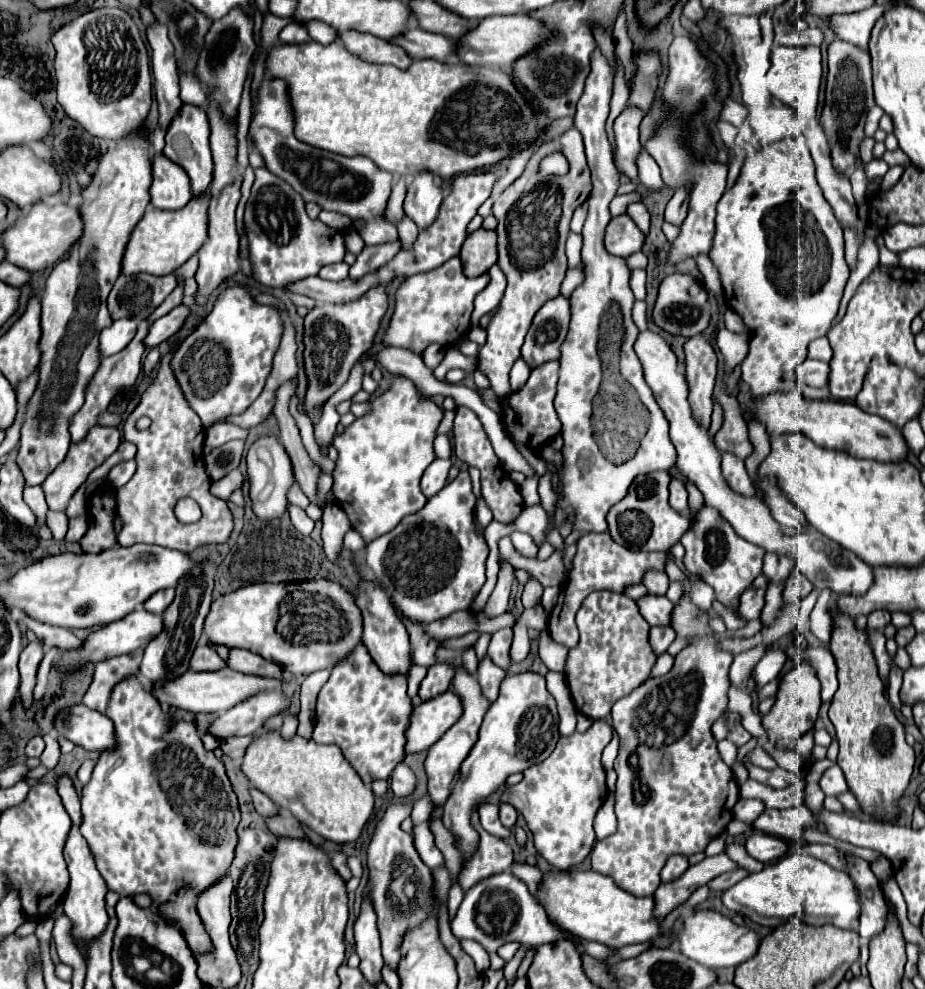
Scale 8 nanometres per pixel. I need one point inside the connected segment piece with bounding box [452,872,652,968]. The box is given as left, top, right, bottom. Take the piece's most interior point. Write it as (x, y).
(499, 909)

